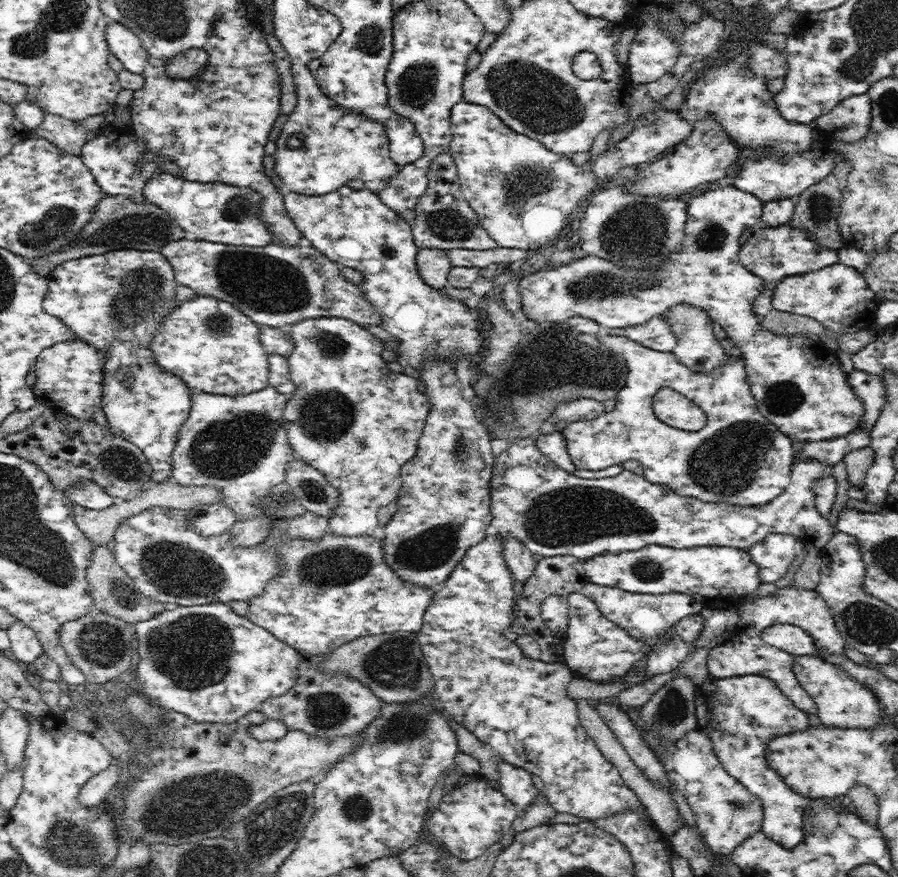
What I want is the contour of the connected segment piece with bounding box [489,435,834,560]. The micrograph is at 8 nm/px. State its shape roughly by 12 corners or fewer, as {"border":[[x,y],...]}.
{"border":[[519,437],[493,458],[489,514],[532,554],[658,544],[748,549],[834,526],[794,462],[763,505],[713,503],[622,470],[584,479]]}

